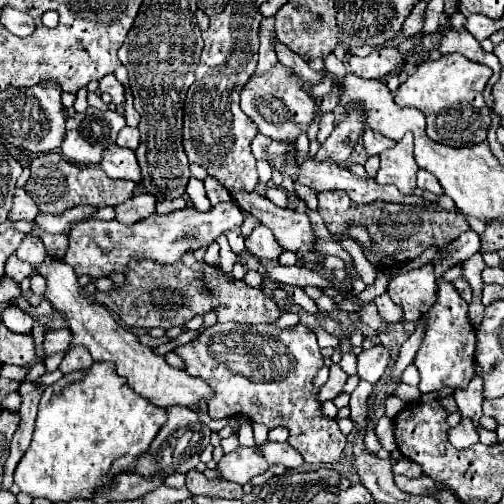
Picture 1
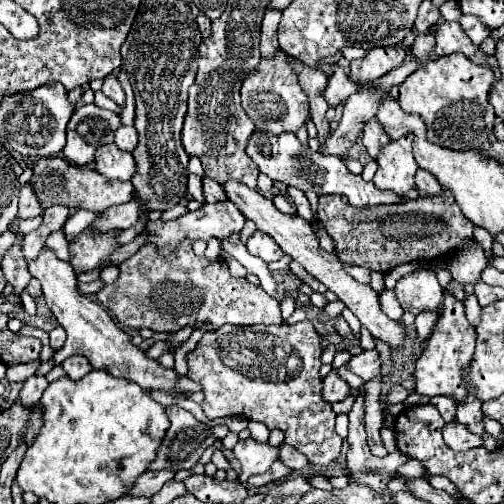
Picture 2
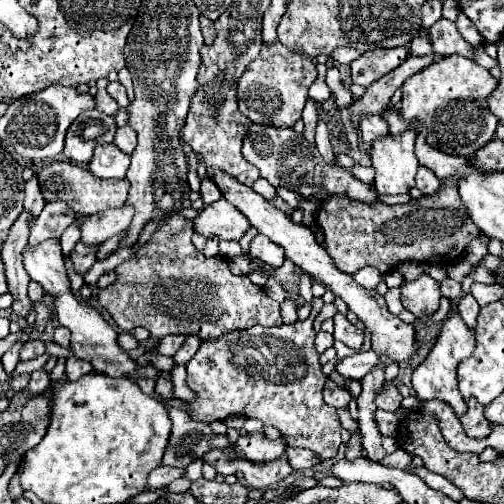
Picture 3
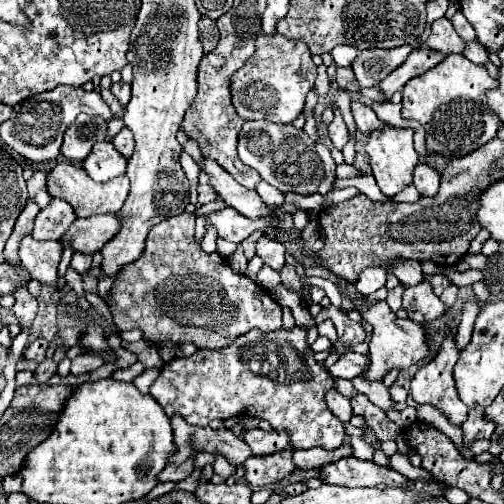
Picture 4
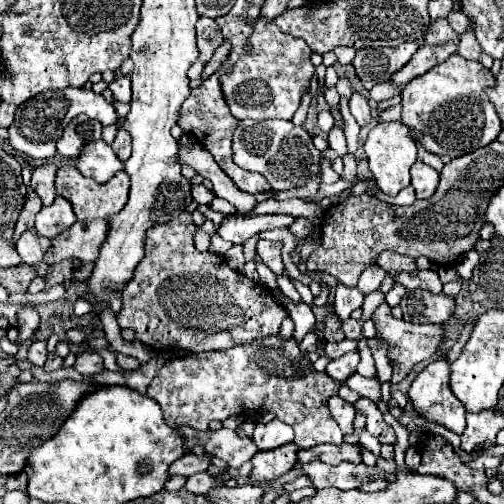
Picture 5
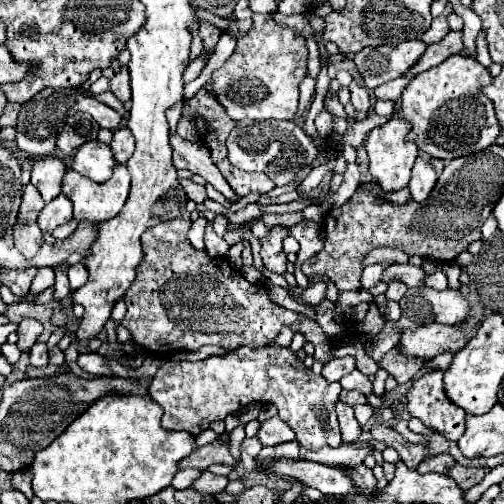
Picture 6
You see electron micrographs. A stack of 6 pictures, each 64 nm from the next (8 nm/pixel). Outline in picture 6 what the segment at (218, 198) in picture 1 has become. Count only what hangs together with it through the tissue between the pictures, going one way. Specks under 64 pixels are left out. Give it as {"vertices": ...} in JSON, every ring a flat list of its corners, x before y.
{"vertices":[[180,180,180,186,184,188,188,200,194,200,196,204,202,204,208,196,206,196,206,188,200,184,194,184,192,180]]}

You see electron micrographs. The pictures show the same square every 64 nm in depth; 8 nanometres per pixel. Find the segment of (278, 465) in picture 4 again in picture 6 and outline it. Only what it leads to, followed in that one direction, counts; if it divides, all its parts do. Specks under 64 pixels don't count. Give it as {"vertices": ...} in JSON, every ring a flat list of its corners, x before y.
{"vertices":[[292,440,292,442,262,448,262,452,256,460,266,460,268,456,280,456,280,458,292,458,294,460,294,458,300,458,298,452,300,452,300,444,296,444,296,440]]}

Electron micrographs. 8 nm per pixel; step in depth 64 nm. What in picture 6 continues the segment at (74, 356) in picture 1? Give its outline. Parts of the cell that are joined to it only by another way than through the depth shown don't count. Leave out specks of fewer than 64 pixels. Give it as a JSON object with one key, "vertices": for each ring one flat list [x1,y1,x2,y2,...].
{"vertices":[[88,352,88,354,80,354,78,356,78,364,84,372,92,374,92,376,114,376,110,366,106,364,106,358,96,354,96,352]]}

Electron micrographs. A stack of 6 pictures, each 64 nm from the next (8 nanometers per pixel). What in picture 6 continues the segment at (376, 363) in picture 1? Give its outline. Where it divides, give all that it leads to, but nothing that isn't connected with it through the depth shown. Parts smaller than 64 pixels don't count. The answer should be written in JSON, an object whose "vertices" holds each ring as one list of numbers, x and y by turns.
{"vertices":[[352,356,346,358,332,358,330,362,324,364,322,368,322,376,328,382,338,382,340,376,344,376,344,372,352,372,356,368,356,360]]}

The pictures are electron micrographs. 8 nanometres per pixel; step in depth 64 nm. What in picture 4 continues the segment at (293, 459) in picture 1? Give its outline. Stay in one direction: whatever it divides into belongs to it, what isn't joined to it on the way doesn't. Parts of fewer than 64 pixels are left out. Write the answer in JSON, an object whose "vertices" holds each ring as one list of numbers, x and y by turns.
{"vertices":[[342,444,336,450,326,450,326,448,308,448,308,450,296,450,294,452,294,464,302,470,308,468,320,468,320,464,330,464,330,462,338,462,340,458,352,456,352,446,350,444]]}

